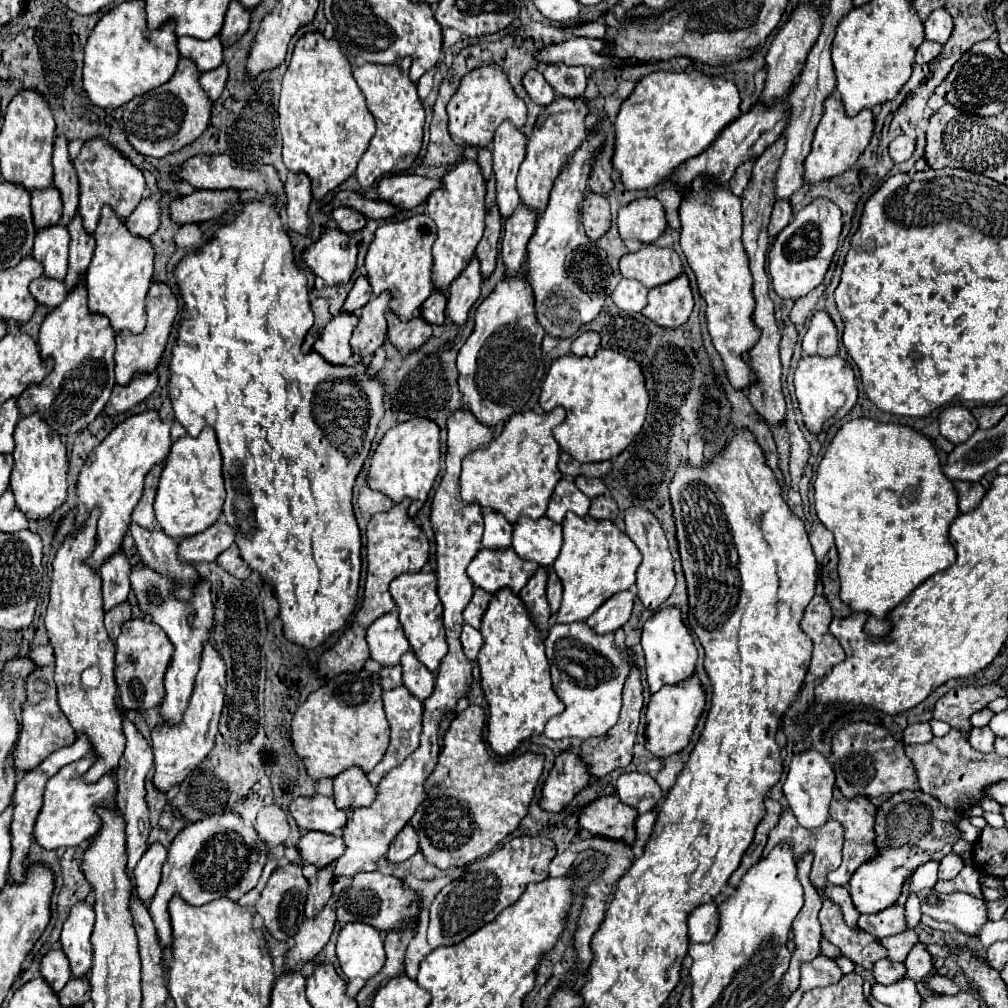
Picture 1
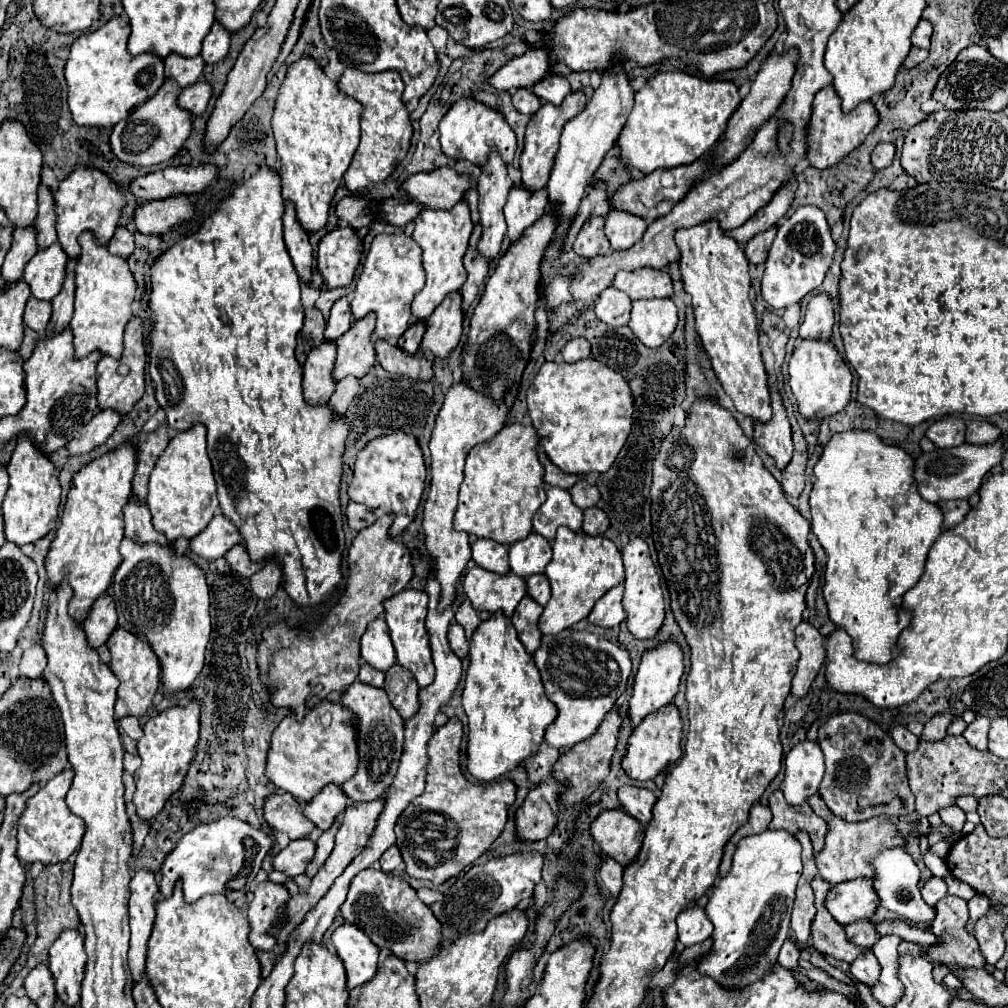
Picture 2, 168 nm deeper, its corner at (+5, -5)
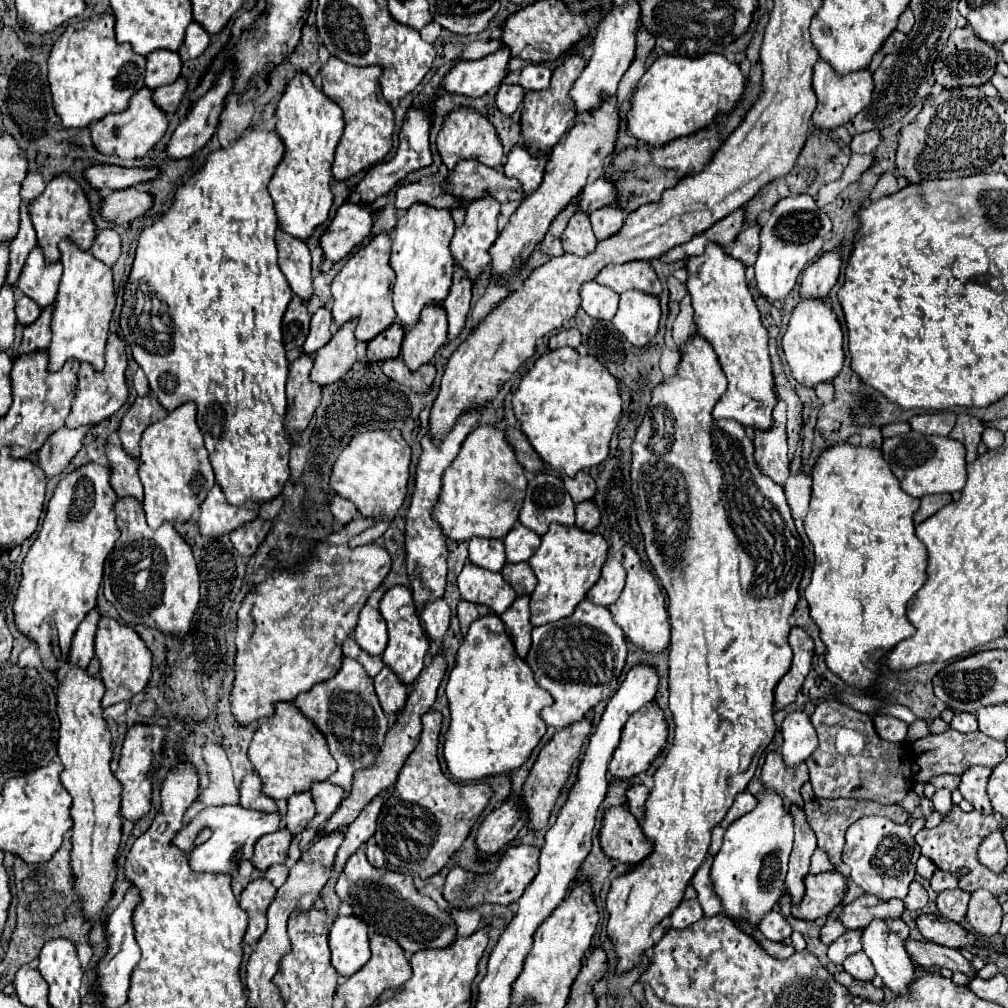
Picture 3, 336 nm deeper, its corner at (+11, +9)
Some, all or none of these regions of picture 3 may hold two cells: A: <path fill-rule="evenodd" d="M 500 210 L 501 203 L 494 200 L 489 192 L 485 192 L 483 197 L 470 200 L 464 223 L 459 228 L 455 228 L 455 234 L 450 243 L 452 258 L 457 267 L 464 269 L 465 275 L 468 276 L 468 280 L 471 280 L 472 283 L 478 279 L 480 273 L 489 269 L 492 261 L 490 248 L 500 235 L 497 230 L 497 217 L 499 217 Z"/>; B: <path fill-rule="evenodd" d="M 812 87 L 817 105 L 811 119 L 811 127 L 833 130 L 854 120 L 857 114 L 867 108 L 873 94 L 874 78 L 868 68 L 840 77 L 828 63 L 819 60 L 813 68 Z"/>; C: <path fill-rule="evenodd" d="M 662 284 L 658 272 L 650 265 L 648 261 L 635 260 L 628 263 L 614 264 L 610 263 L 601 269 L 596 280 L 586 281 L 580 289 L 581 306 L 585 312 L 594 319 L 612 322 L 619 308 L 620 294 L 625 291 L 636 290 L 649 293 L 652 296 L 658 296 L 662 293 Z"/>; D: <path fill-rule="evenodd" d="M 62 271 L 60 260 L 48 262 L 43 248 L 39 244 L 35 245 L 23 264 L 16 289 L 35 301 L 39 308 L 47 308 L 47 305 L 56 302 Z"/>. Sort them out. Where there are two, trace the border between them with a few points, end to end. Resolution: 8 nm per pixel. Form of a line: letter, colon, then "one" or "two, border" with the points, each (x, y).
A: one
B: one
C: two, border (595, 280), (612, 288), (619, 294)
D: one

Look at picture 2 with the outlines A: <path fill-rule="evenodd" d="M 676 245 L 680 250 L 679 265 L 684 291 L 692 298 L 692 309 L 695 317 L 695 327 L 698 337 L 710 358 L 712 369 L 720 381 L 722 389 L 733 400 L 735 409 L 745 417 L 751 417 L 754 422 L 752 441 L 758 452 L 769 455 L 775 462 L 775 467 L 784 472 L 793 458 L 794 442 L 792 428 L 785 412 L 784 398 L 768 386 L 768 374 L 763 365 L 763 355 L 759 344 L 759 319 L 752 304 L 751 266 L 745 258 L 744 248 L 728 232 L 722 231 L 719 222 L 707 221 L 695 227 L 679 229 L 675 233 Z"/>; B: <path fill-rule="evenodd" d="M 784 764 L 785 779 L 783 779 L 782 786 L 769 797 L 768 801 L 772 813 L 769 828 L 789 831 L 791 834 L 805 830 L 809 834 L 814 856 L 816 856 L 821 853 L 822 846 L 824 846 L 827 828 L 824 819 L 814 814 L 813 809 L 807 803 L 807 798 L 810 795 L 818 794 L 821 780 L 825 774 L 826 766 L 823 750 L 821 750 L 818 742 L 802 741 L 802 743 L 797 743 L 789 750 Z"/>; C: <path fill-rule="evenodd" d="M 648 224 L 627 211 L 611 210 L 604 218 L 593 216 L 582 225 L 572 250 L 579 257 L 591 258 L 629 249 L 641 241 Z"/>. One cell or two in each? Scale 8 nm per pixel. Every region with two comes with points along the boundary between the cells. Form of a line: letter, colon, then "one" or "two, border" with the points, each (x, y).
A: two, border (771, 389), (769, 391), (770, 418), (766, 422), (756, 420), (754, 422)
B: two, border (781, 788), (784, 798), (790, 804), (798, 806), (804, 801), (806, 802)
C: two, border (604, 218), (603, 231), (612, 250)

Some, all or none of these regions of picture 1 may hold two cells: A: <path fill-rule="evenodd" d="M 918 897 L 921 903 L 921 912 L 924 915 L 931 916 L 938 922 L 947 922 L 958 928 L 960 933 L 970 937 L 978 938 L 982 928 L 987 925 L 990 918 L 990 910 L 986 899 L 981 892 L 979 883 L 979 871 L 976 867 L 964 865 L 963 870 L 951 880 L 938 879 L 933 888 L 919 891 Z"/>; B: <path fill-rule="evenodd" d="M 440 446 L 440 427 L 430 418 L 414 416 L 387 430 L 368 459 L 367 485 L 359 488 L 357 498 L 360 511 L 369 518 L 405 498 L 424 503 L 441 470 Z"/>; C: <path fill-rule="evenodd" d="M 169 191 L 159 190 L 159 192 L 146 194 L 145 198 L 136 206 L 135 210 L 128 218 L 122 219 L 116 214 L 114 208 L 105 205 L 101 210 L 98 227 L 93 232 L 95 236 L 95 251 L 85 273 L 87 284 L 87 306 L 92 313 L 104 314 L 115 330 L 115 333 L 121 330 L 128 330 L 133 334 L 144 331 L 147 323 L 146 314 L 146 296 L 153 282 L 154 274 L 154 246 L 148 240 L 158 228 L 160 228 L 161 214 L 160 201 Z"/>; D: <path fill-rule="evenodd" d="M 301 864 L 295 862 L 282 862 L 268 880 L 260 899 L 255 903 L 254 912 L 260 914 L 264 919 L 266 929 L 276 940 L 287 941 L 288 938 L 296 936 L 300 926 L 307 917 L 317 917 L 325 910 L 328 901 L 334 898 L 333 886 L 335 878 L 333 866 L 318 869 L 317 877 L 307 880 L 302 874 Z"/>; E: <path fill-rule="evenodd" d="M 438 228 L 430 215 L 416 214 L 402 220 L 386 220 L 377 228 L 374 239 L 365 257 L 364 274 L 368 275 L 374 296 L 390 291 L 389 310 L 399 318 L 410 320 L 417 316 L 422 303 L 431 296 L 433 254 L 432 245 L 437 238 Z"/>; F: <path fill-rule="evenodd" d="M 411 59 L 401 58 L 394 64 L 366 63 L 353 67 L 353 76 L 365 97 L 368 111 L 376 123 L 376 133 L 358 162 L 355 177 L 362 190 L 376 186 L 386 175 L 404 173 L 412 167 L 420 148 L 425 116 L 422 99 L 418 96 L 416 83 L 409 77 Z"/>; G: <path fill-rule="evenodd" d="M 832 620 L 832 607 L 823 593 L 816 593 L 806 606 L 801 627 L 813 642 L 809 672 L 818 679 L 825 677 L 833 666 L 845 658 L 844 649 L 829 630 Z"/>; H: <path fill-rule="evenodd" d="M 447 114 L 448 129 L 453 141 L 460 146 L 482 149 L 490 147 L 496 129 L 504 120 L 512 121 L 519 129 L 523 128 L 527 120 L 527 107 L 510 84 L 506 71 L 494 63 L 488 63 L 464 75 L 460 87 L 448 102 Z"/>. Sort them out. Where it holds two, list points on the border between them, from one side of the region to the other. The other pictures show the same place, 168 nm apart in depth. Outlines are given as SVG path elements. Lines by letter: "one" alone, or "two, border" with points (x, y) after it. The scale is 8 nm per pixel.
A: two, border (933, 889), (946, 893), (961, 890), (982, 897)
B: two, border (367, 485), (385, 493), (394, 502)
C: two, border (125, 219), (125, 223), (131, 231), (147, 238)
D: two, border (309, 880), (309, 888), (304, 906), (304, 915), (306, 917)
E: one
F: one
G: one
H: one

